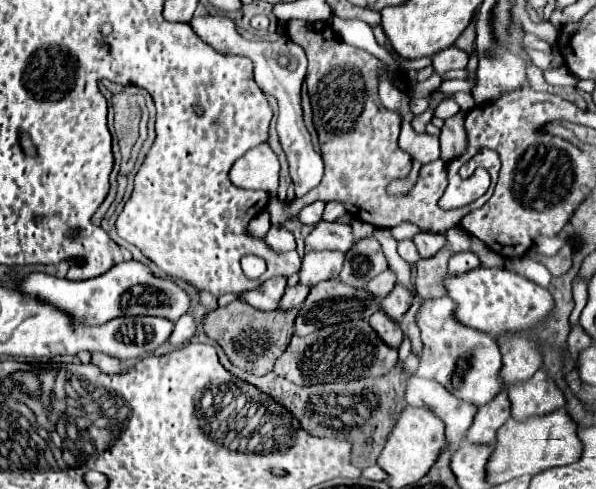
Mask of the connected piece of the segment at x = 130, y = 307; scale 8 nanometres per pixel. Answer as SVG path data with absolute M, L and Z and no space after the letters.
M138 261L120 263L110 271L106 271L104 275L98 275L88 281L68 281L46 273L32 273L16 289L34 295L46 303L52 303L84 323L100 323L100 325L122 315L154 315L176 323L176 319L180 319L190 309L192 301L188 291L180 287L176 281L156 277L148 265Z

